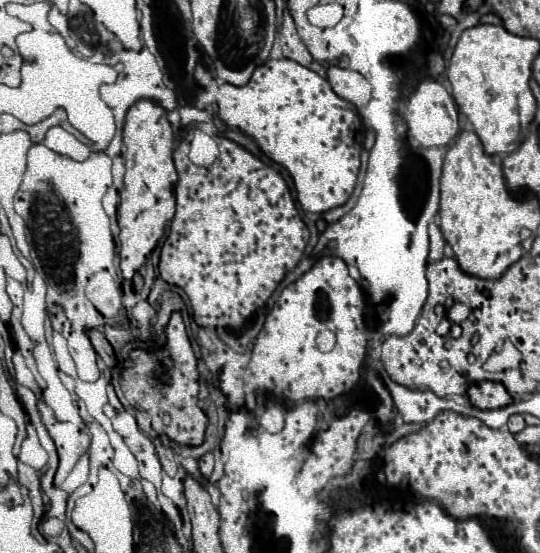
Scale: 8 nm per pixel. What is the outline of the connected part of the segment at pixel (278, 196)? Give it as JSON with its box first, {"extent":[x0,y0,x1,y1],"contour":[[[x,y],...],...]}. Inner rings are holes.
{"extent":[159,121,309,328],"contour":[[[212,121],[196,123],[189,129],[175,149],[173,159],[179,173],[175,187],[177,211],[171,221],[169,235],[161,247],[159,277],[171,285],[179,285],[187,293],[193,307],[193,319],[199,327],[242,328],[248,324],[253,313],[267,303],[279,281],[291,269],[295,269],[309,241],[309,229],[299,217],[291,191],[281,173],[259,161],[235,141],[222,138]],[[196,129],[209,133],[221,151],[215,163],[209,167],[199,167],[189,159]]]}

